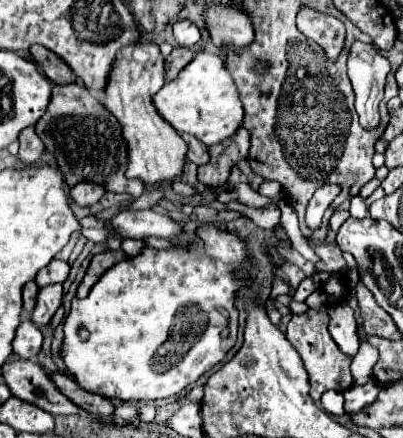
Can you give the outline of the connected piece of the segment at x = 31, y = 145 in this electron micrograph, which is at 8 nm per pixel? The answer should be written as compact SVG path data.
M26 127L26 131L22 131L22 135L18 137L20 141L20 151L18 157L22 159L22 163L36 163L36 159L42 157L44 153L44 143L38 139L34 127Z

